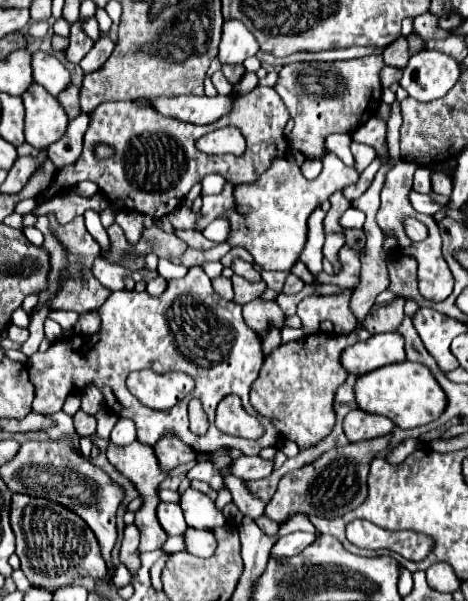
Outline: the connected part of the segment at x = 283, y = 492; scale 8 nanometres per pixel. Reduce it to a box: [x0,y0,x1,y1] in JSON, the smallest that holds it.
[255,433,391,537]

